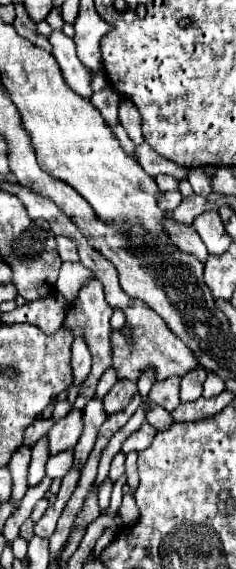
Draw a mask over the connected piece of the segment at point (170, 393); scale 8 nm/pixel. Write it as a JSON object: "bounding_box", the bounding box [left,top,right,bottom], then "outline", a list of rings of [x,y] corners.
{"bounding_box":[149,379,179,411],"outline":[[[165,379],[161,383],[155,383],[149,401],[155,405],[161,405],[167,411],[173,411],[179,405],[179,379]]]}

